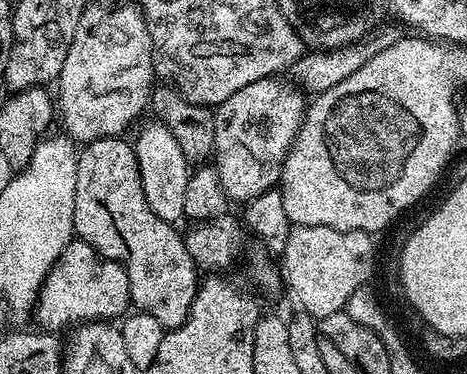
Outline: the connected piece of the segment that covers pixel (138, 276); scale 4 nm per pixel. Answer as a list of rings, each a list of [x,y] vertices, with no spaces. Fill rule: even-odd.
[[[121,137],[94,139],[78,152],[77,193],[73,213],[75,235],[83,238],[82,242],[88,248],[91,246],[92,252],[100,251],[103,254],[100,256],[104,260],[119,264],[127,272],[127,293],[136,312],[157,317],[157,321],[161,321],[165,329],[180,327],[187,319],[189,309],[195,300],[197,279],[191,274],[196,274],[197,268],[189,257],[184,236],[178,235],[175,232],[176,228],[162,215],[155,215],[149,209],[145,193],[141,189],[135,152],[132,144],[124,141]]]

